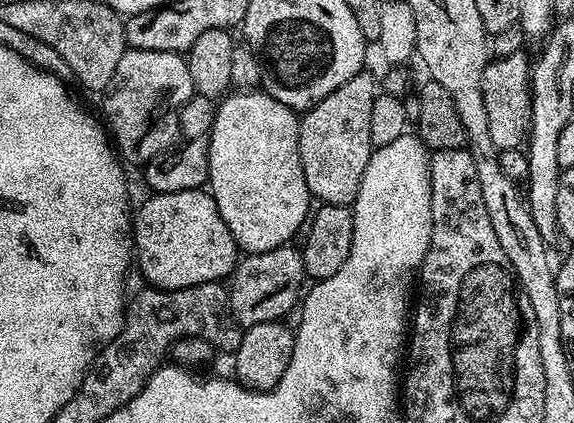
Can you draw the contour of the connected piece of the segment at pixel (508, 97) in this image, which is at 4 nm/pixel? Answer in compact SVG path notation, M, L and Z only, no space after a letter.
M523 52L501 56L492 59L483 71L483 101L485 114L489 114L489 138L493 138L493 146L500 150L520 147L531 130L531 69L533 64L525 57Z

